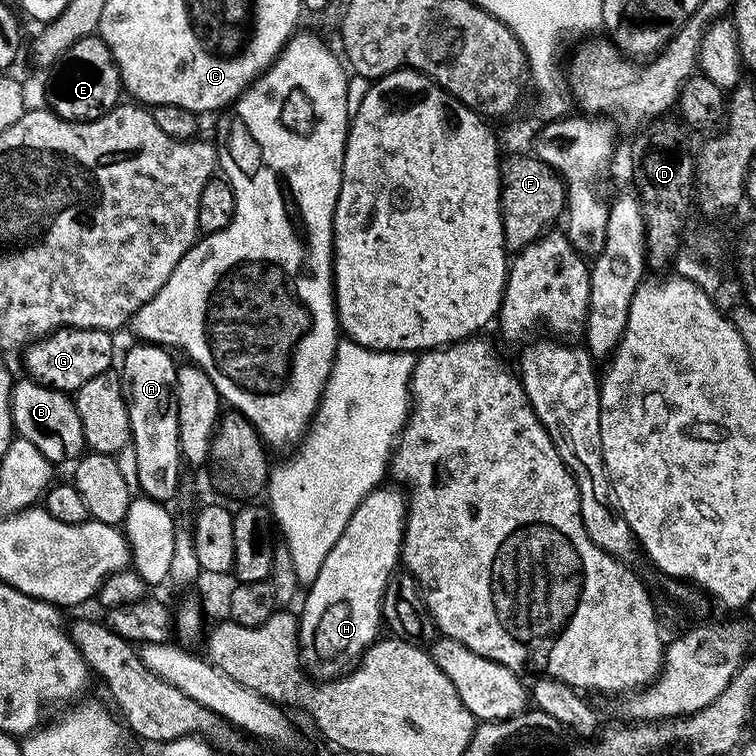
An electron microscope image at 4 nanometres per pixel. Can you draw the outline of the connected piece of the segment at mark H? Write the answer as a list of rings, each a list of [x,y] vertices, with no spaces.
[[[378,487],[363,499],[351,515],[350,522],[347,523],[338,542],[326,554],[318,576],[303,593],[304,605],[298,609],[300,659],[307,673],[316,675],[313,677],[317,679],[335,679],[345,673],[359,659],[361,653],[379,637],[378,630],[381,631],[383,621],[381,599],[384,596],[386,582],[395,573],[400,562],[404,519],[407,516],[405,495],[397,487],[388,487]]]

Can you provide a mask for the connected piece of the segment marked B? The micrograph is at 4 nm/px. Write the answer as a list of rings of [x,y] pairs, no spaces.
[[[31,378],[23,379],[17,379],[13,383],[10,398],[15,435],[33,446],[38,446],[39,452],[54,466],[60,466],[63,460],[75,461],[86,448],[82,418],[78,418],[75,399],[69,393],[59,392],[57,388],[37,384]]]

